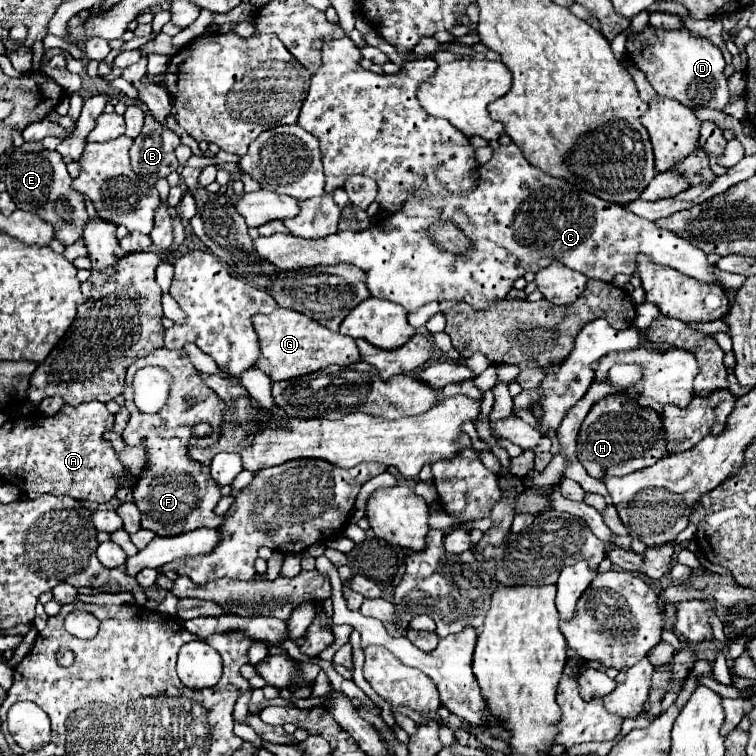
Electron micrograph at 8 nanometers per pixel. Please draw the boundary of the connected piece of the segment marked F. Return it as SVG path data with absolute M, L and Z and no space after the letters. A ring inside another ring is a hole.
M155 349L151 355L139 359L135 365L127 371L127 381L133 383L133 375L139 369L139 365L155 365L155 361L163 361L159 365L165 365L167 371L173 377L171 393L167 403L157 413L141 413L133 403L133 391L125 391L127 409L131 413L131 419L123 431L123 439L127 445L145 445L149 451L147 467L133 489L135 505L141 511L141 527L151 529L161 537L171 537L179 533L187 533L199 527L219 527L225 517L219 517L213 513L217 501L221 499L219 485L209 477L209 469L191 461L187 455L189 445L207 447L219 439L221 431L221 415L223 415L223 401L203 383L195 367L191 365L187 353L183 349L169 351L169 349ZM189 399L195 399L195 403L189 403ZM199 423L209 423L211 433L207 437L197 437L193 427Z

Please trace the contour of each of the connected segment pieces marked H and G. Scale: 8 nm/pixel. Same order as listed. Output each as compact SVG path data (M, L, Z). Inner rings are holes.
M607 395L603 397L603 401L597 401L591 407L579 429L577 459L583 463L585 471L595 479L601 479L603 475L621 477L663 459L667 455L663 439L663 419L657 411L641 409L635 401L623 395Z
M277 307L269 315L255 315L253 327L261 347L261 357L253 367L269 375L271 381L287 381L307 373L315 373L329 365L345 367L359 361L359 349L355 345L355 339L345 337L341 333L333 333L331 329L325 329L307 315L291 309Z

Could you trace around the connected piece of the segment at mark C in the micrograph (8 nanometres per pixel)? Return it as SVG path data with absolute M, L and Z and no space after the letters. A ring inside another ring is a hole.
M515 143L499 145L489 163L479 167L479 187L463 197L433 197L433 199L409 199L403 209L387 219L371 225L365 231L339 231L335 235L327 235L325 239L299 239L293 235L275 233L273 237L255 239L255 251L285 271L297 271L315 265L337 265L349 263L365 271L367 287L373 297L387 299L399 303L407 311L415 311L429 301L463 301L471 305L475 311L483 311L495 301L505 299L505 295L513 289L515 279L523 277L527 271L537 273L553 261L561 261L569 269L583 273L589 279L611 281L617 273L633 275L637 269L637 255L645 253L659 265L669 265L689 277L697 277L699 281L719 283L711 273L711 265L707 255L693 247L691 243L675 237L675 233L661 229L655 221L647 221L643 217L633 215L621 205L611 205L567 181L551 177L541 169L535 169L527 163L521 149ZM433 223L453 223L459 231L469 239L471 249L465 255L445 253L433 243L429 235L429 227Z

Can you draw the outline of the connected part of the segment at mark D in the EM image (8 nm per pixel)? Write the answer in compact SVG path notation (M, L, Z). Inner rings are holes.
M647 25L643 31L627 39L627 55L645 73L653 89L661 97L671 97L689 107L709 107L721 111L729 103L727 79L723 75L725 59L721 51L705 37L681 29L655 29Z

